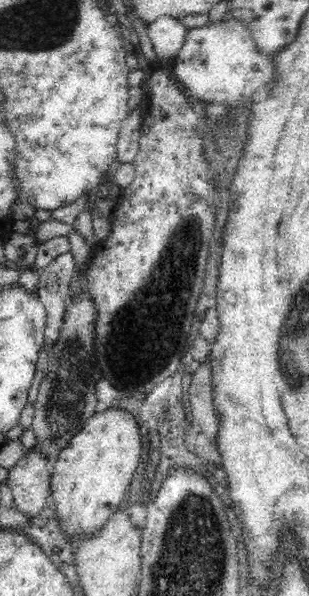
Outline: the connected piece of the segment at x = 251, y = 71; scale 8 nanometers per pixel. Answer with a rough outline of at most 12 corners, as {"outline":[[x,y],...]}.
{"outline":[[236,18],[188,29],[168,67],[230,111],[275,78]]}

